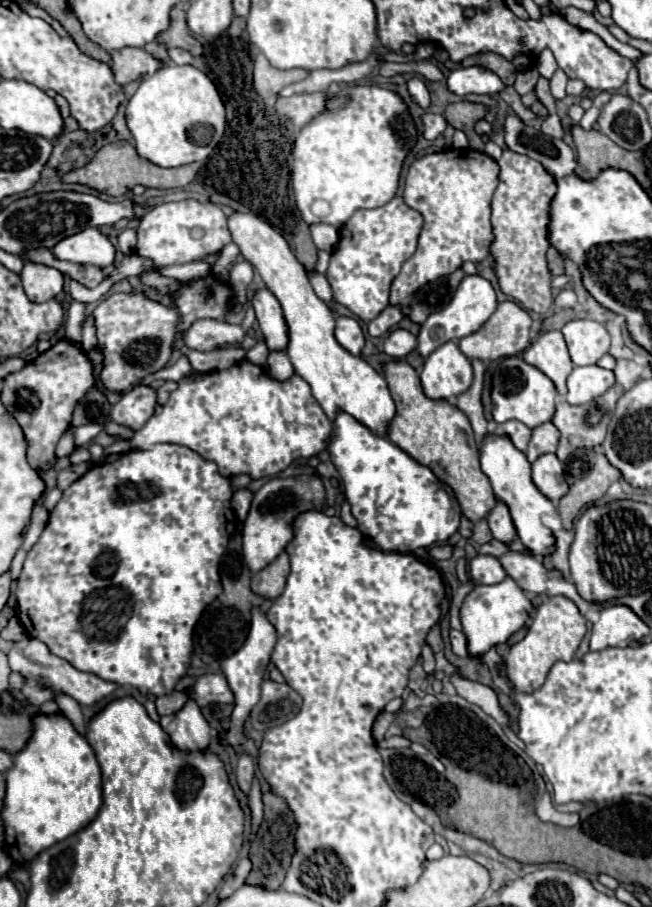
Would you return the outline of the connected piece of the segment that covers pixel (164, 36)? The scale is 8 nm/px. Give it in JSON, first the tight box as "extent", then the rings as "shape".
{"extent":[154,5,202,55],"shape":[[[176,5],[170,11],[170,27],[166,29],[166,33],[160,33],[154,43],[160,43],[164,49],[182,47],[182,49],[190,51],[192,55],[202,55],[202,45],[190,35],[190,31],[186,27],[184,9],[180,5]]]}

